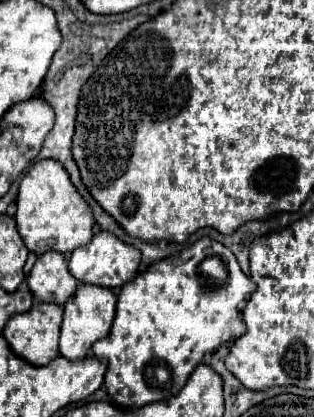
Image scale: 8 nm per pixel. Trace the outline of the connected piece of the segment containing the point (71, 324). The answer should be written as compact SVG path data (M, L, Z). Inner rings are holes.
M78 286L74 296L64 304L60 354L70 360L82 360L90 356L92 344L110 332L114 314L116 314L116 294L112 290L102 290L102 286Z

